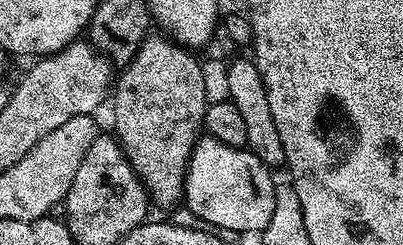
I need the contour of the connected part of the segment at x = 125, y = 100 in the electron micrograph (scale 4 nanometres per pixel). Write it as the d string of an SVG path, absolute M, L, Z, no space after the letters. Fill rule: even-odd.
M150 34L143 43L137 45L135 58L124 65L125 72L116 77L115 87L111 92L113 100L113 128L118 144L125 152L125 157L137 171L137 176L145 183L150 201L161 208L173 208L182 203L185 195L185 171L189 168L189 159L193 147L203 136L205 122L205 76L201 73L201 64L194 53L181 47L168 35Z

